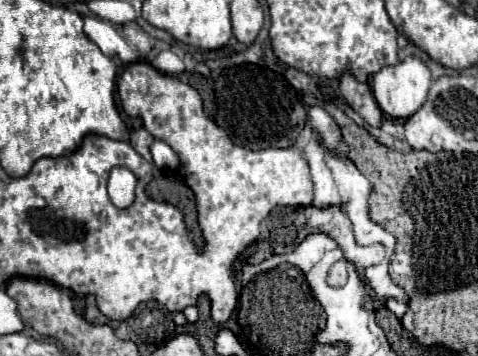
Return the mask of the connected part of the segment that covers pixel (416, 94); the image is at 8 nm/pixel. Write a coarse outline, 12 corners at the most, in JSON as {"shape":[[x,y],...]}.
{"shape":[[417,56],[373,76],[375,100],[409,118],[427,100],[431,72]]}

